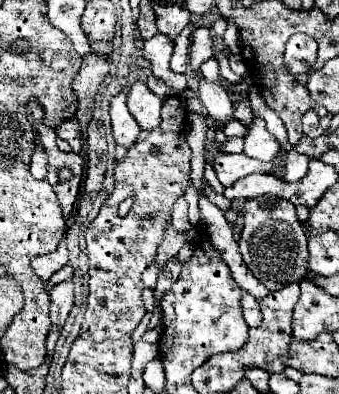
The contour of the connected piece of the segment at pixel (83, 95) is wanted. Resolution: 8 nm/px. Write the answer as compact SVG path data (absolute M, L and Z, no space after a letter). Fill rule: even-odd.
M89 52L83 56L79 74L73 78L73 90L79 100L79 108L93 110L97 88L109 74L109 56Z

